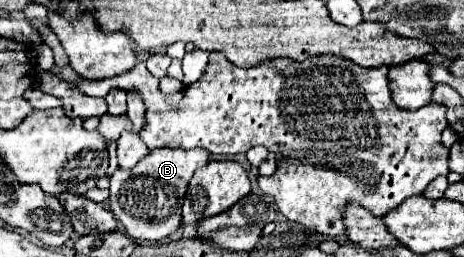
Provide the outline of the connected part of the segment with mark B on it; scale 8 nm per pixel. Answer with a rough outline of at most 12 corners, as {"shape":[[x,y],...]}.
{"shape":[[153,149],[117,169],[109,211],[133,241],[181,225],[201,149]]}

